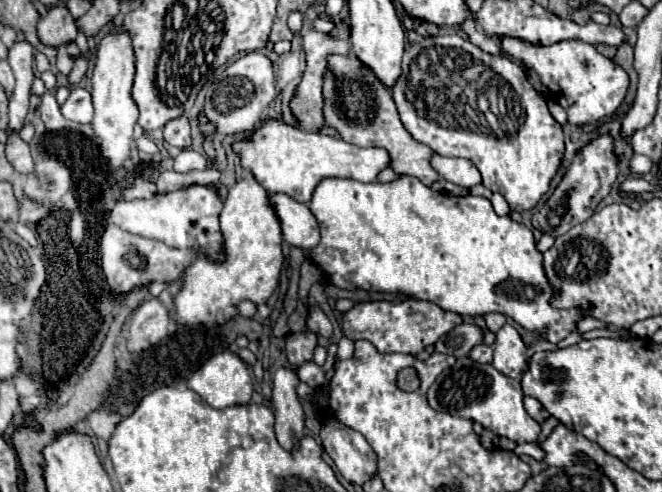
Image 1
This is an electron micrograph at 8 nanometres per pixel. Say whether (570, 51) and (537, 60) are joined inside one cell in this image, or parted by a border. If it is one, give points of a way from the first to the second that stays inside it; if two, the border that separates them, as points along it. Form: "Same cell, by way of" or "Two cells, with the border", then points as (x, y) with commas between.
Same cell, by way of (543, 57)

